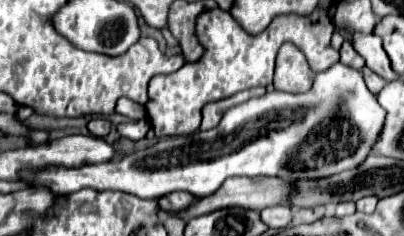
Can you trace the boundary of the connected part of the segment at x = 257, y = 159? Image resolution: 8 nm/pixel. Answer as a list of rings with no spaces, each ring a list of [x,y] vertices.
[[[338,62],[332,68],[316,74],[310,92],[288,94],[288,92],[274,90],[260,98],[250,98],[248,102],[230,108],[224,114],[218,128],[196,132],[190,136],[160,138],[154,146],[134,150],[130,156],[106,164],[92,164],[82,168],[66,168],[66,166],[26,168],[20,170],[20,180],[30,186],[44,186],[54,194],[70,194],[76,192],[78,188],[96,188],[96,190],[118,190],[140,198],[162,198],[170,192],[180,192],[180,190],[204,198],[214,194],[232,176],[248,176],[248,178],[278,176],[278,178],[318,180],[360,166],[364,158],[372,152],[374,142],[378,140],[378,134],[384,124],[384,116],[386,112],[376,102],[376,96],[366,88],[362,72]]]

